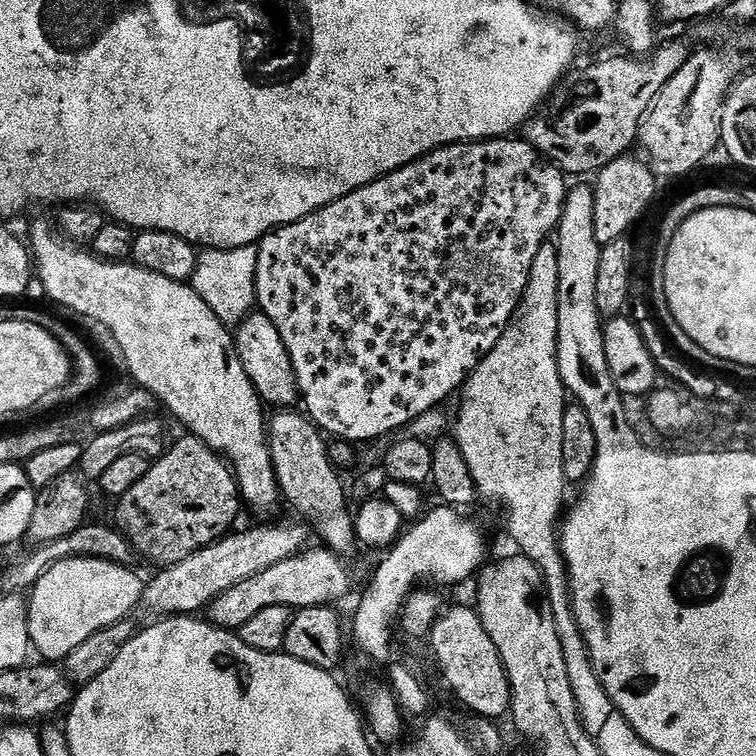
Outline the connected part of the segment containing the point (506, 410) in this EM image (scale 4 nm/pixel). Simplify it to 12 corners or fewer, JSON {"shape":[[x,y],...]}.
{"shape":[[558,250],[465,380],[479,499],[544,575],[580,722],[614,709],[572,613]]}

